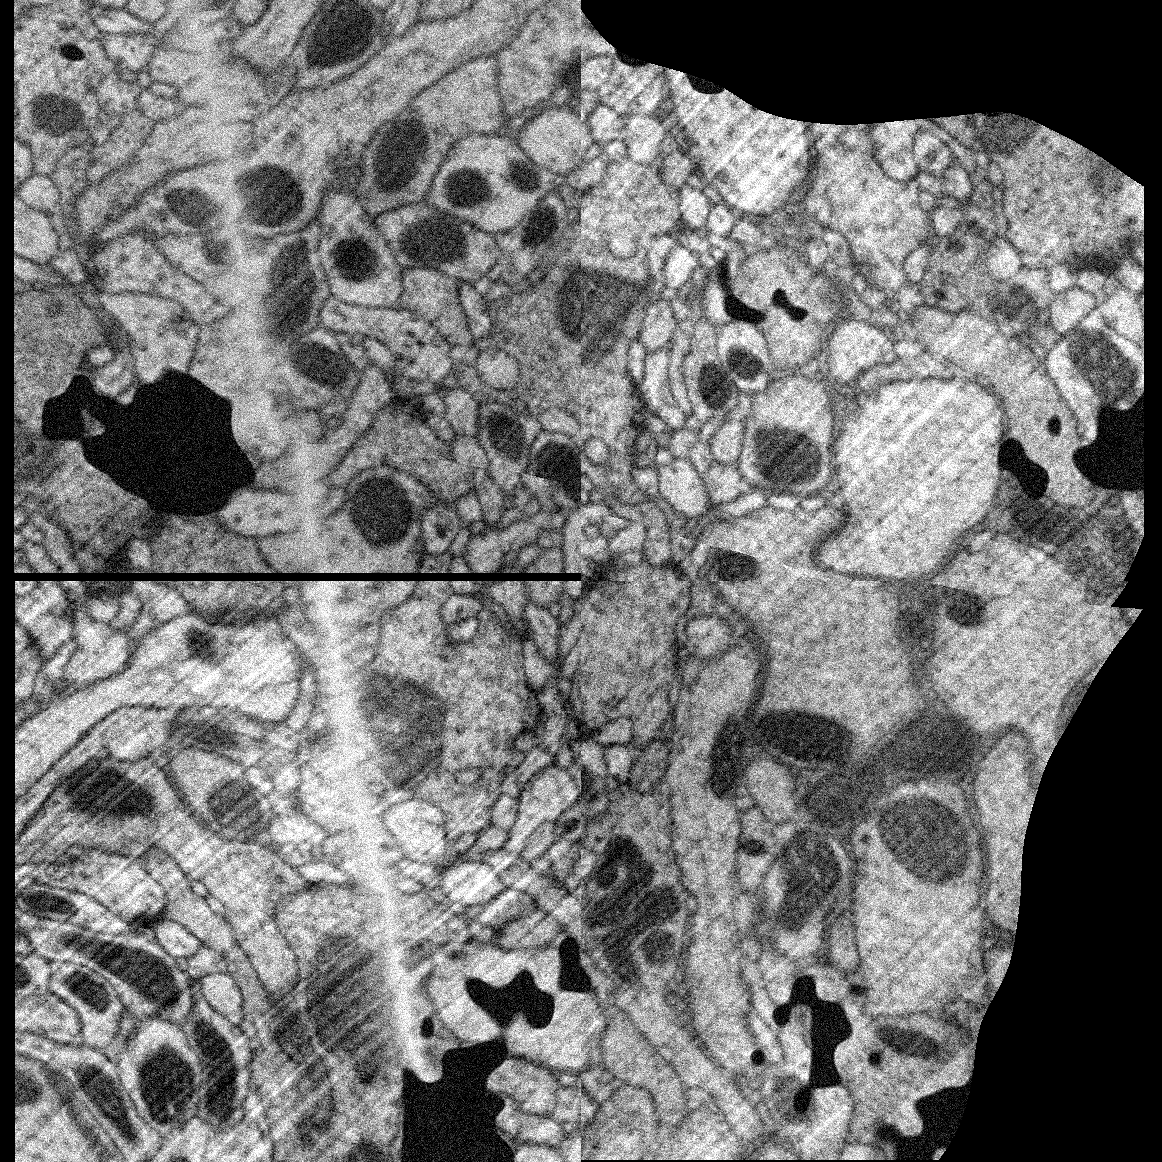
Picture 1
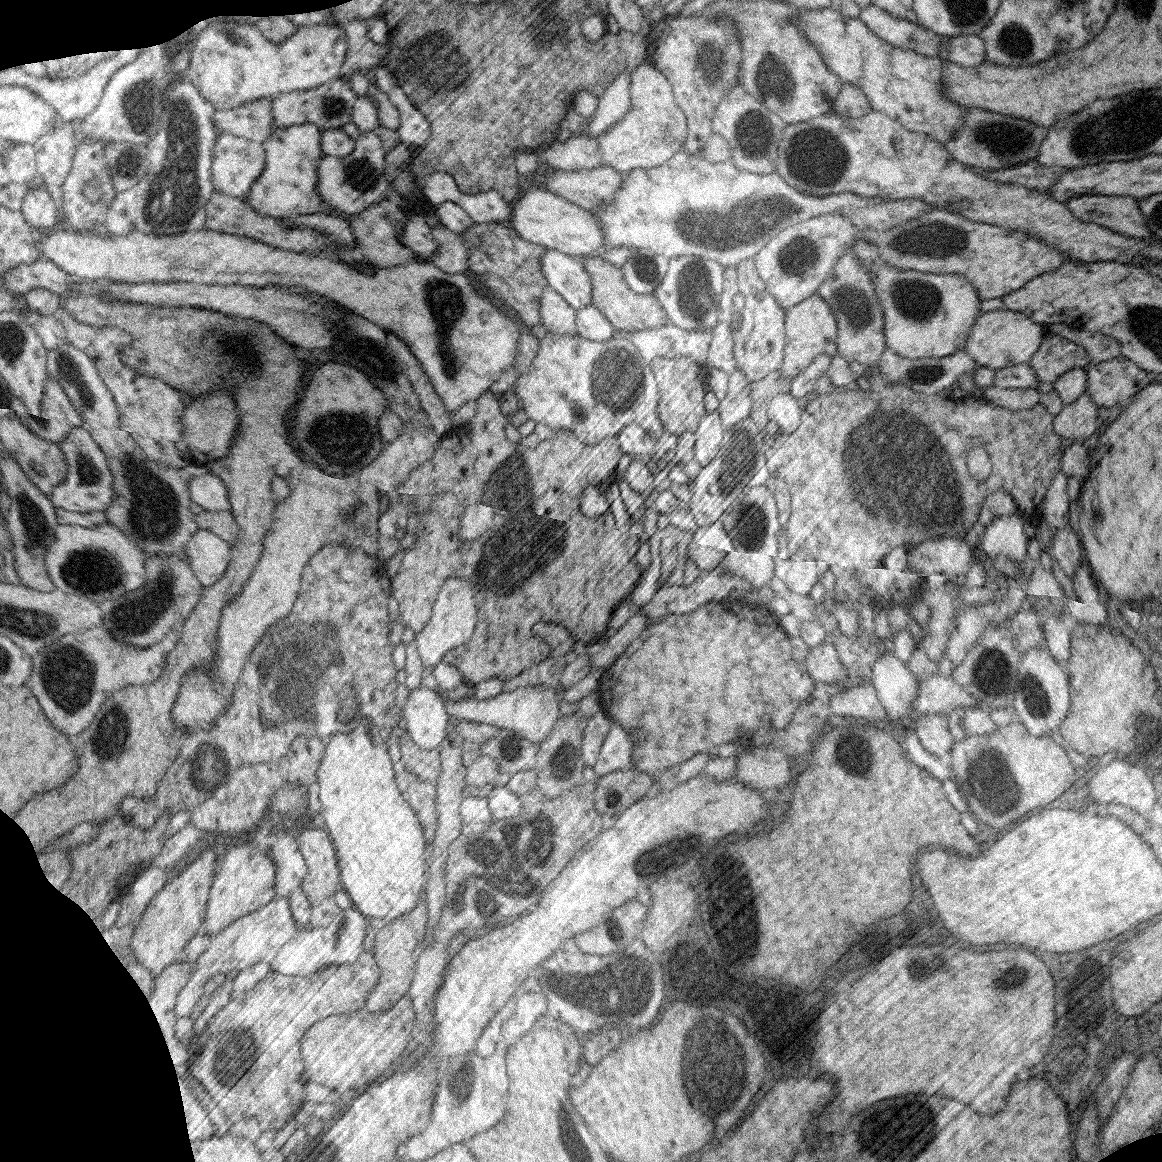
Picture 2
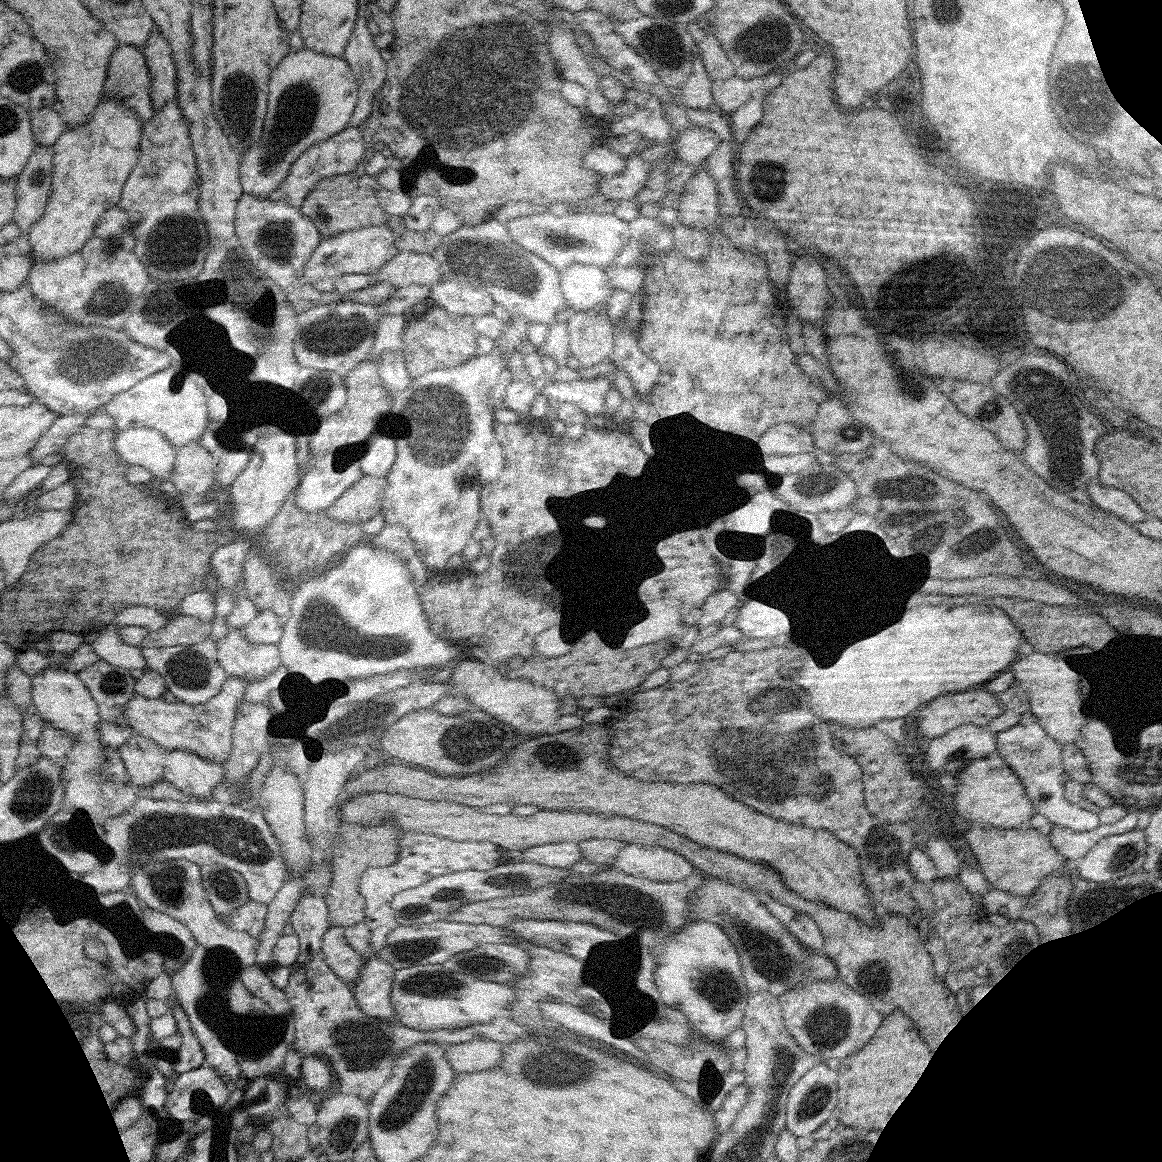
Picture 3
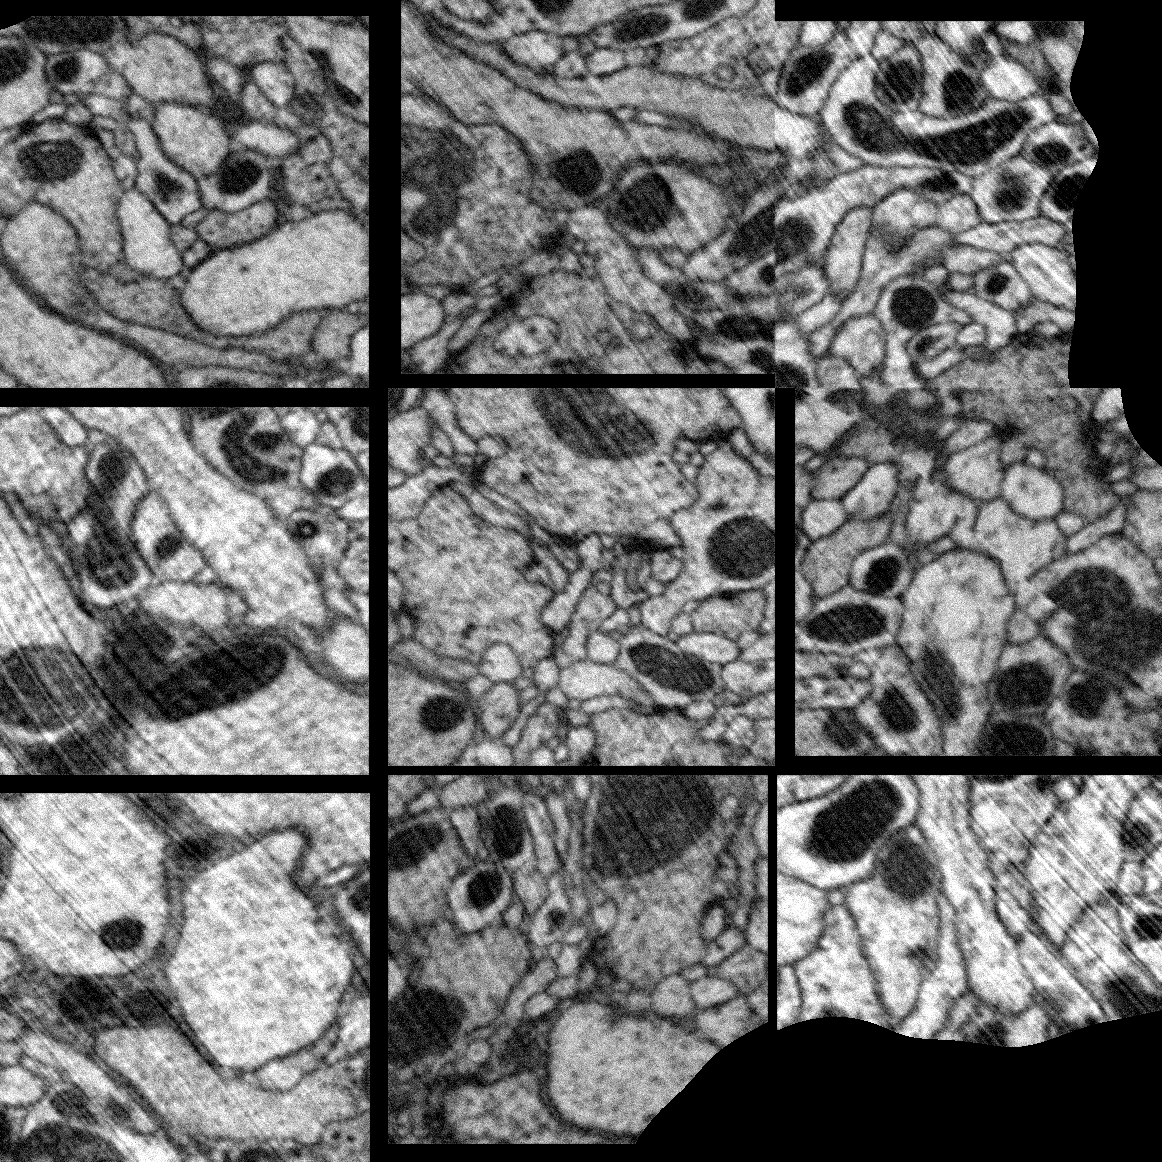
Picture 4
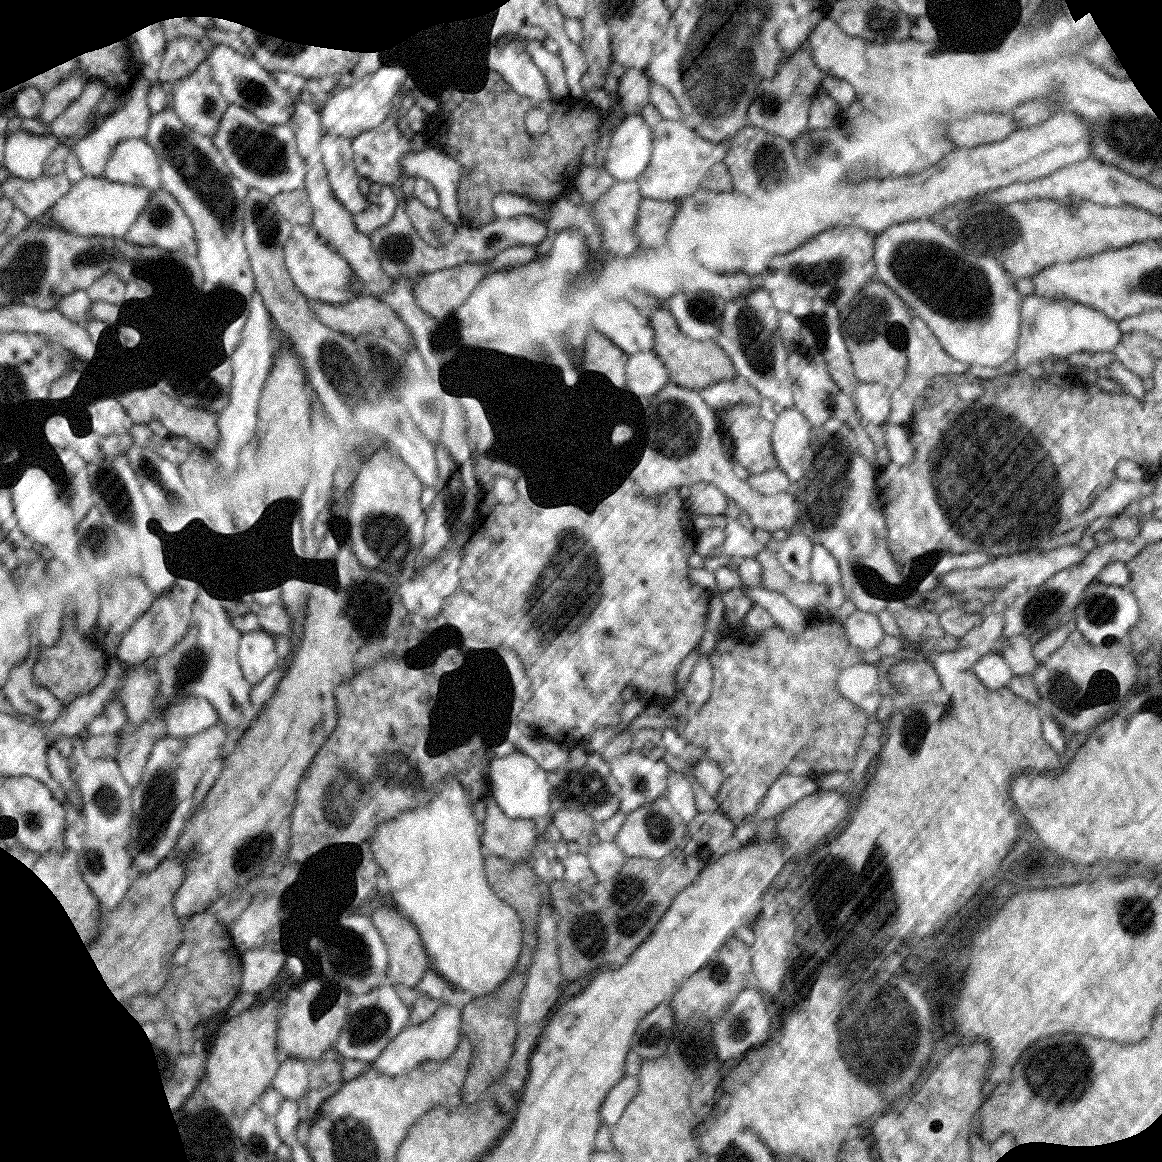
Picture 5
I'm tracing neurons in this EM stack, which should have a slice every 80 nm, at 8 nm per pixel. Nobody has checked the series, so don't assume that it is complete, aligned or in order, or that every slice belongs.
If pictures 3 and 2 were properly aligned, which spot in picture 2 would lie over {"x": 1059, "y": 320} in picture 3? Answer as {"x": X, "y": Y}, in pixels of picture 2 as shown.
{"x": 683, "y": 1038}

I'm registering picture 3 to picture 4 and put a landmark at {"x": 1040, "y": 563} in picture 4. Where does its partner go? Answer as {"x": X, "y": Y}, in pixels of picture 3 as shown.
{"x": 137, "y": 386}

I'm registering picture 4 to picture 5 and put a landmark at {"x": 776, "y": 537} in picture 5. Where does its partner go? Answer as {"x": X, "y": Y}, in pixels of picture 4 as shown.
{"x": 631, "y": 617}

